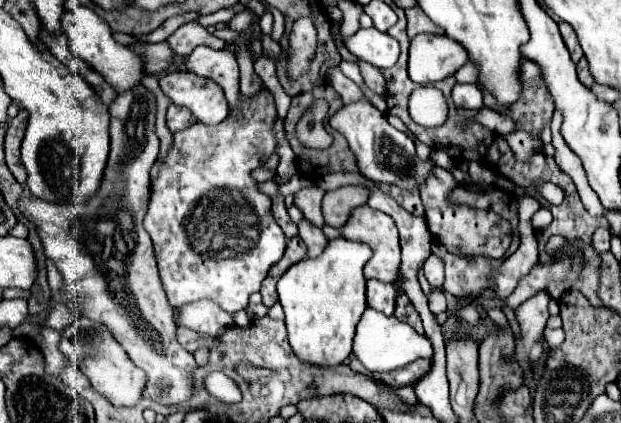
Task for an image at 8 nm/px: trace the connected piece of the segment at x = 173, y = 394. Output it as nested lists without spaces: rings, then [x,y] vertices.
[[[144,85],[134,87],[132,91],[118,93],[116,101],[110,105],[110,155],[98,191],[90,195],[82,205],[78,201],[48,203],[30,195],[28,187],[24,187],[18,207],[22,215],[36,225],[46,255],[62,273],[66,281],[66,297],[78,301],[84,317],[96,323],[104,323],[112,331],[112,335],[116,335],[118,343],[128,351],[130,359],[146,371],[148,383],[144,395],[160,405],[170,407],[192,399],[194,371],[198,369],[198,365],[194,361],[194,355],[184,351],[184,347],[176,339],[178,325],[174,323],[174,309],[164,295],[154,259],[152,239],[142,225],[150,199],[150,169],[160,149],[160,141],[154,131],[154,115],[156,97]]]

